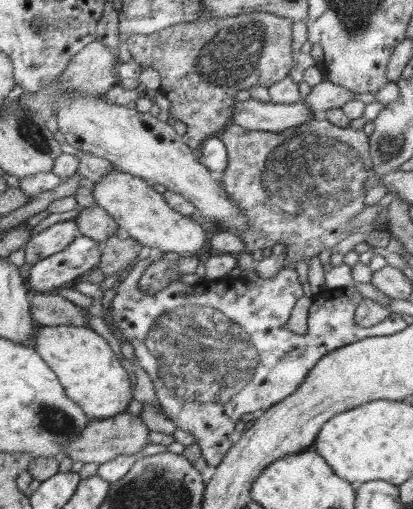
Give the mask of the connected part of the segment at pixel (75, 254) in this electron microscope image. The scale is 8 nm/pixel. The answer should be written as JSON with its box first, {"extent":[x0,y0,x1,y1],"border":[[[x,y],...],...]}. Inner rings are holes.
{"extent":[25,235,101,292],"border":[[[79,235],[72,243],[47,258],[39,260],[25,276],[32,292],[55,292],[60,287],[67,287],[77,277],[95,269],[100,261],[101,245],[92,238]]]}

